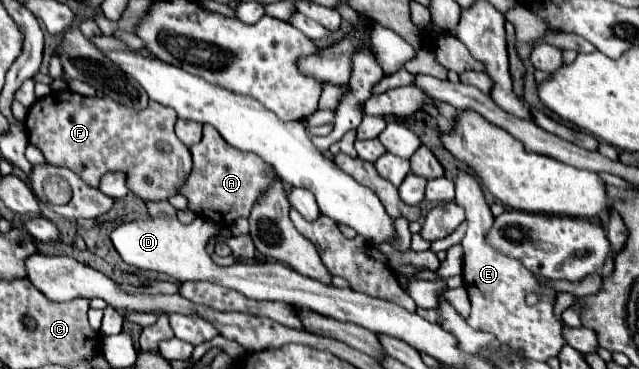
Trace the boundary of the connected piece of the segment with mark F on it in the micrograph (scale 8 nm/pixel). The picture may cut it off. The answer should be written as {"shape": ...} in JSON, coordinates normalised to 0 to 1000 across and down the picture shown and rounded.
{"shape":[[[81,247],[78,257],[59,268],[41,317],[41,355],[59,398],[66,398],[66,415],[72,420],[72,436],[88,453],[103,453],[122,480],[141,501],[153,507],[153,485],[169,463],[188,463],[197,480],[197,501],[203,523],[219,534],[222,545],[263,545],[266,534],[279,528],[282,507],[291,496],[297,463],[300,463],[300,420],[297,404],[275,371],[272,333],[279,312],[269,290],[260,290],[244,274],[232,274],[228,295],[207,295],[197,290],[175,263],[128,263],[113,247]]]}

